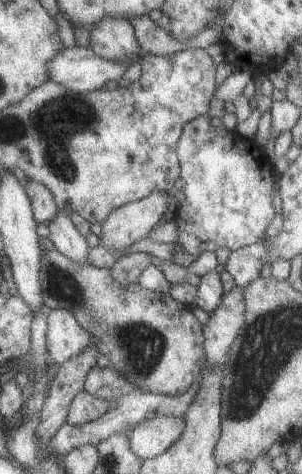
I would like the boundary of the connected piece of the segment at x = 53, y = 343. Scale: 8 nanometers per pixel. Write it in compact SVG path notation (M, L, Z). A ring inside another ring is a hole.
M52 309L46 317L45 347L49 362L64 363L90 344L90 336L71 312Z

